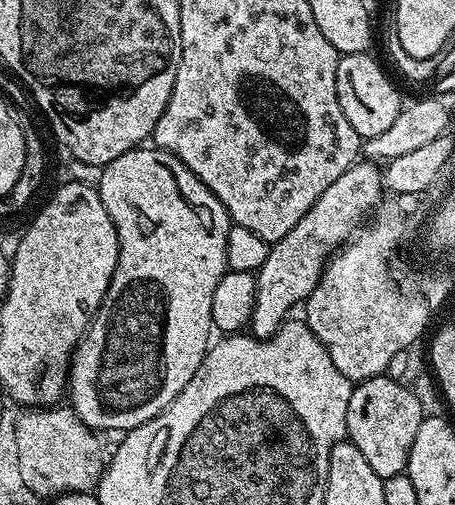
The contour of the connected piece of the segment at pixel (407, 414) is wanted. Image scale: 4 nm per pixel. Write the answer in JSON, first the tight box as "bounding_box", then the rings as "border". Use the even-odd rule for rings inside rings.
{"bounding_box":[345,374,427,480],"border":[[[382,374],[360,381],[353,389],[351,402],[347,402],[345,419],[347,439],[359,446],[363,458],[367,458],[371,470],[375,470],[381,480],[408,469],[415,434],[419,434],[421,421],[427,415],[412,387],[405,385],[404,388],[399,381],[392,380],[391,377],[392,375]]]}

